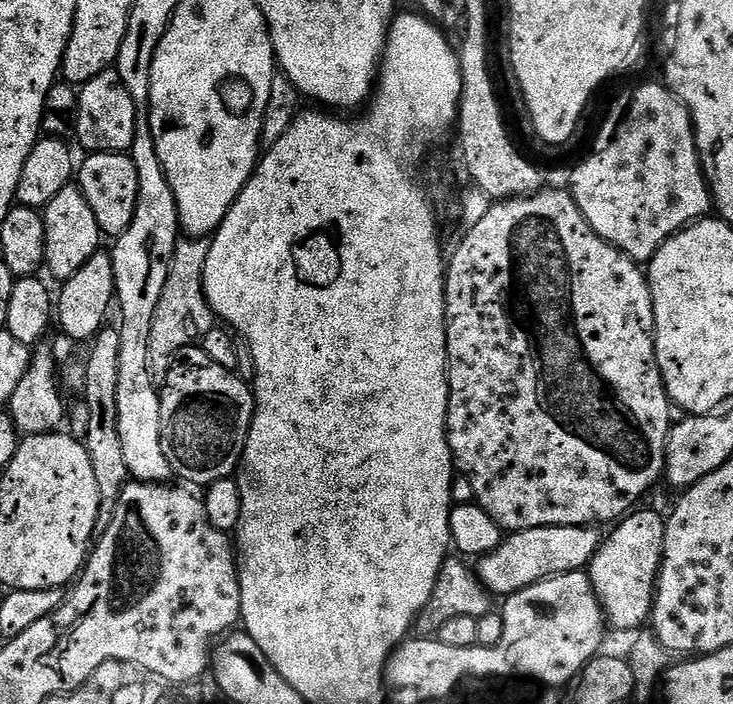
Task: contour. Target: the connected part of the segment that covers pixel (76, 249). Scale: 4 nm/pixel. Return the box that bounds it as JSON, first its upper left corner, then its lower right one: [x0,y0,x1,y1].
[42,183,102,281]

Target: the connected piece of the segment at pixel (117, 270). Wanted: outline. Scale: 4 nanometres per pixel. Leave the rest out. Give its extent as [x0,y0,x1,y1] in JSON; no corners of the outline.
[110,122,182,484]

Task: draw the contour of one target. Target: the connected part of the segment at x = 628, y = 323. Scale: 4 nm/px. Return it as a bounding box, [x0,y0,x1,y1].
[446,187,674,534]

